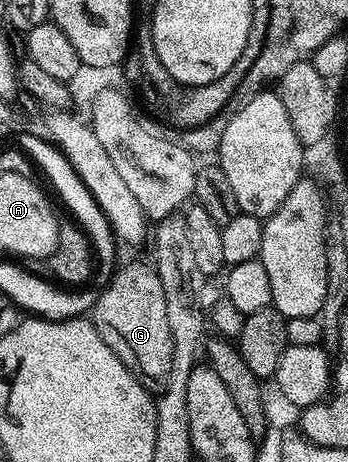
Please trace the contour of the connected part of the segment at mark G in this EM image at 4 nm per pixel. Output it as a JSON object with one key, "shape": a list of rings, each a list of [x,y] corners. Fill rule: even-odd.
{"shape":[[[131,261],[115,269],[110,280],[103,285],[104,289],[98,290],[93,324],[101,339],[105,339],[105,343],[121,359],[121,363],[125,363],[127,369],[148,382],[163,383],[173,360],[173,335],[169,331],[168,316],[165,315],[161,279],[156,270],[147,265]]]}

